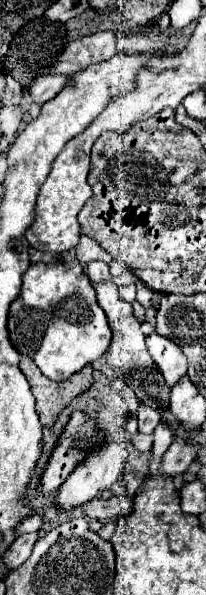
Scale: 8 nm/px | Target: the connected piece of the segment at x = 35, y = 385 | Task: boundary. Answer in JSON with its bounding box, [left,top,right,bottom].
[19,356,93,426]

